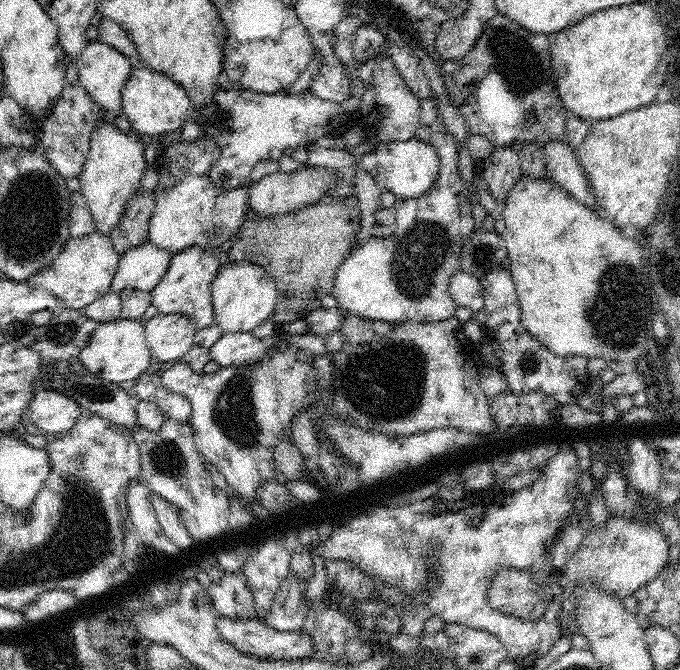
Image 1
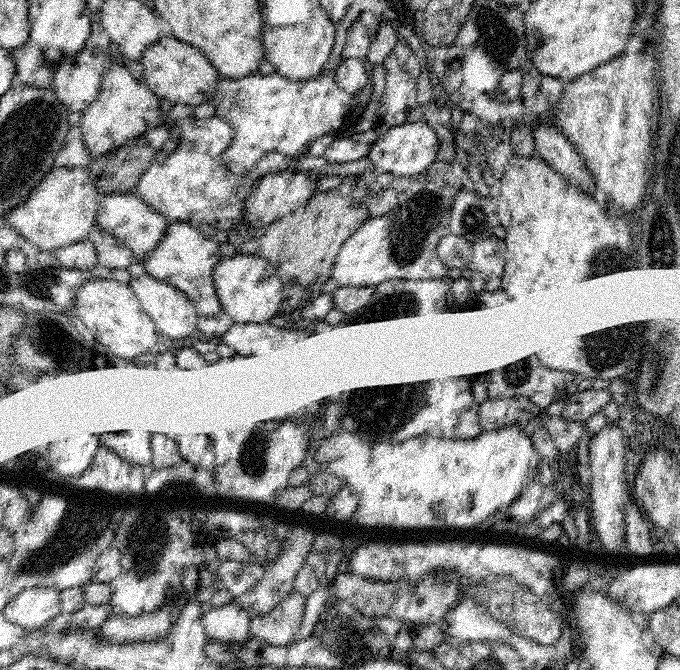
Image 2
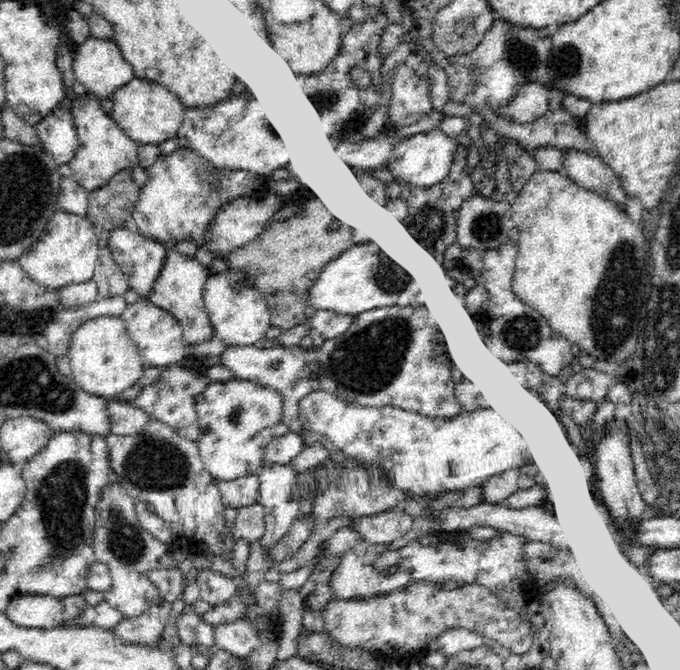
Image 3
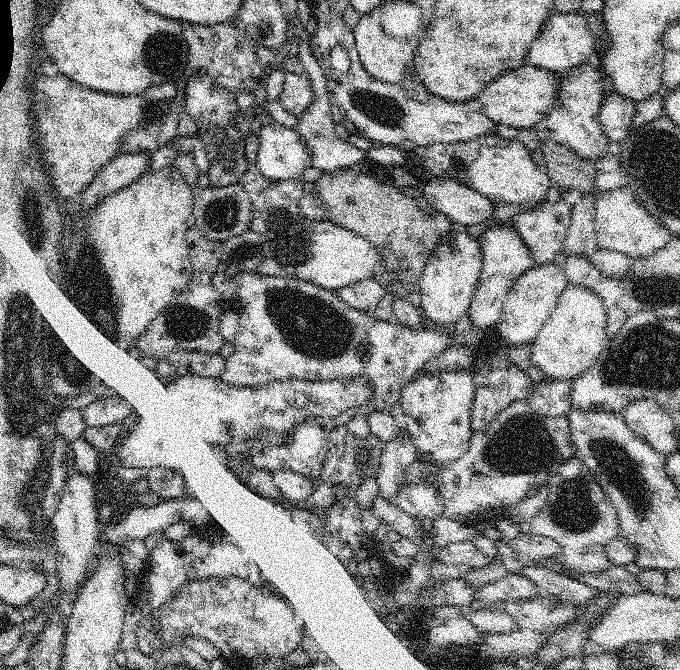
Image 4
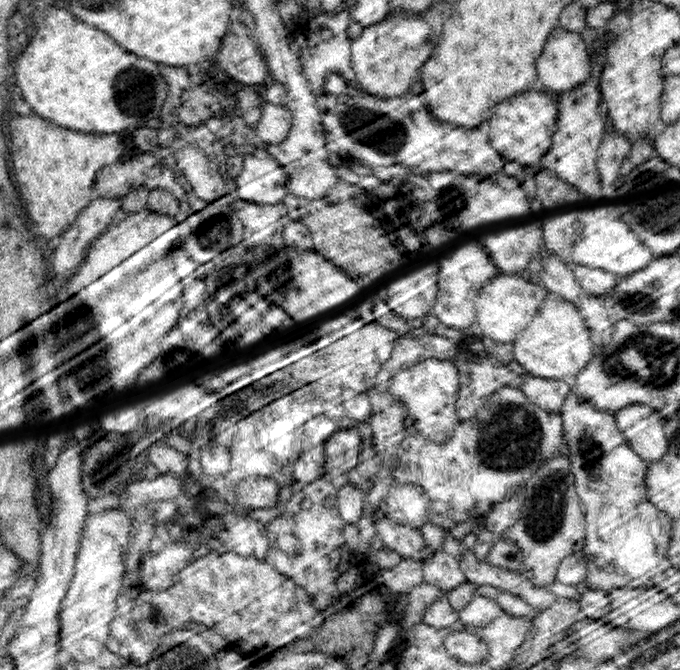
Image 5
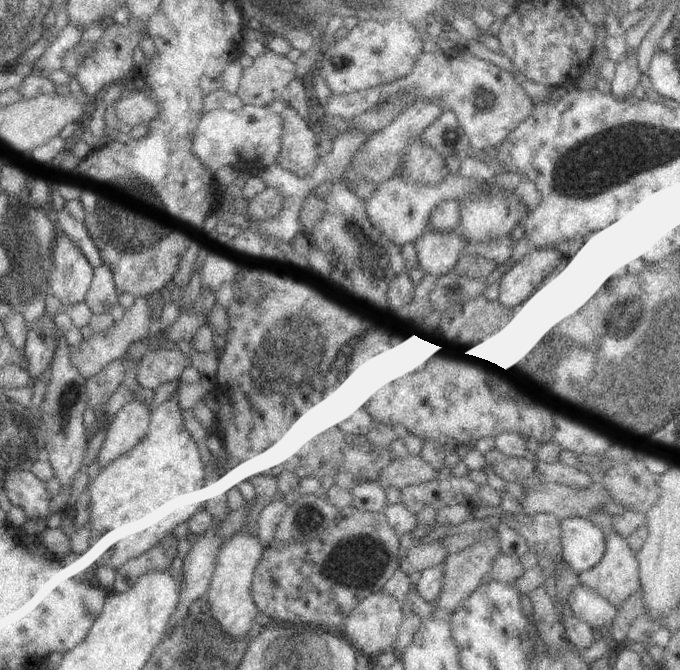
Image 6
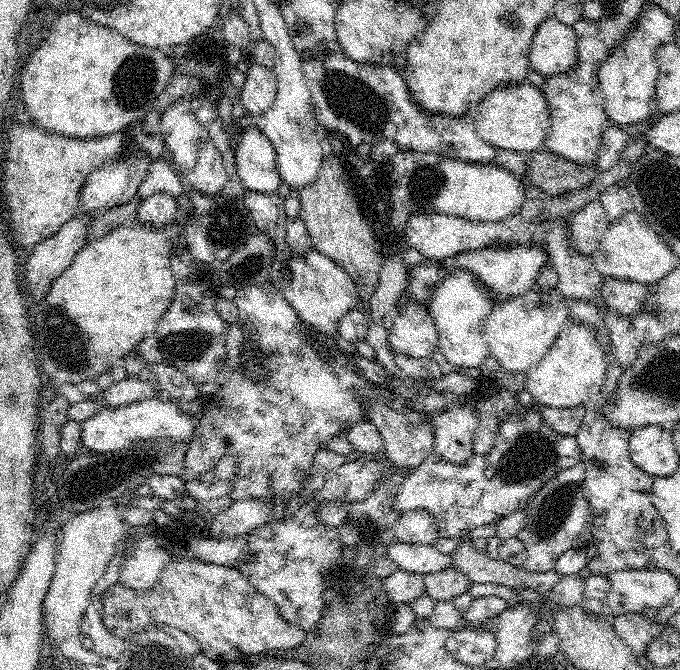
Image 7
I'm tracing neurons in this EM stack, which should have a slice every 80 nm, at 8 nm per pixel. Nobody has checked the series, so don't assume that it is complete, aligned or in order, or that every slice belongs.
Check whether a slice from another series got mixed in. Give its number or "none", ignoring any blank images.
6

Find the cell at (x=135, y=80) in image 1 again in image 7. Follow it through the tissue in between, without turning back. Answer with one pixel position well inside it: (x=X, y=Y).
(x=513, y=119)

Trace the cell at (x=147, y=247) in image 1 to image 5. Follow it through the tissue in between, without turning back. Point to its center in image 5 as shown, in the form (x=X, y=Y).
(x=510, y=240)

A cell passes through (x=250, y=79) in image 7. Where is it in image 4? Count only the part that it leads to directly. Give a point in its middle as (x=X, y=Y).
(x=297, y=92)

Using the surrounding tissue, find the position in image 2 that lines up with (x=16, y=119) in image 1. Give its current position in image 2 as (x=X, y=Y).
(x=34, y=55)

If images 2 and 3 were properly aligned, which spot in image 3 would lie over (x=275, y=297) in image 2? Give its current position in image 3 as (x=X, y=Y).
(x=261, y=313)

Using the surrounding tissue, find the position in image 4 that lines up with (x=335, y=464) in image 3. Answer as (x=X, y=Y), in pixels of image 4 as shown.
(x=341, y=434)

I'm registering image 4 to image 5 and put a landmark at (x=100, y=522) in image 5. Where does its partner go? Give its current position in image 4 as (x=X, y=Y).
(x=108, y=549)

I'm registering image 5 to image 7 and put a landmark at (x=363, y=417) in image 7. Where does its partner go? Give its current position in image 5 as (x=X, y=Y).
(x=346, y=380)

